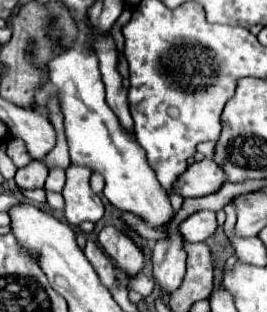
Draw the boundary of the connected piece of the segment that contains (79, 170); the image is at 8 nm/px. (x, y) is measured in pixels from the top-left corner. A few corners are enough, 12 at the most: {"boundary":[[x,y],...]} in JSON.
{"boundary":[[71,164],[63,188],[65,218],[77,226],[103,216],[89,166]]}

